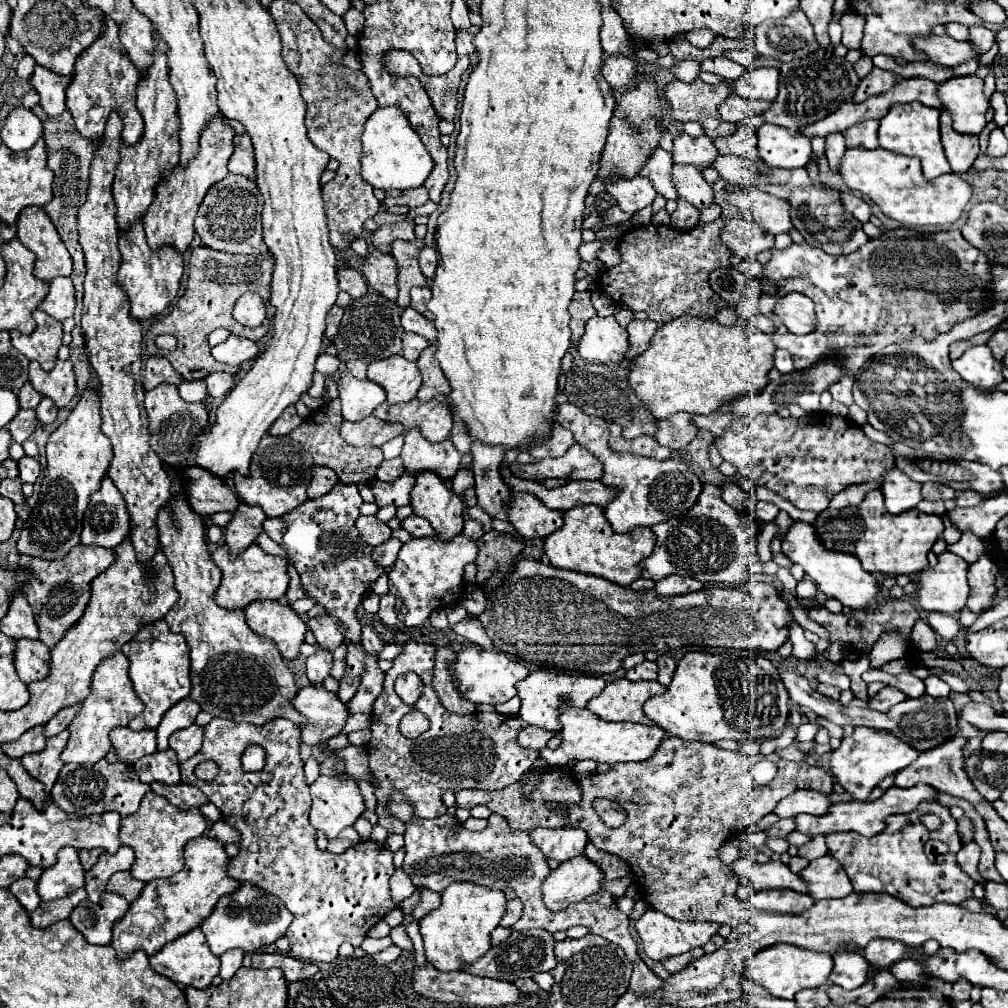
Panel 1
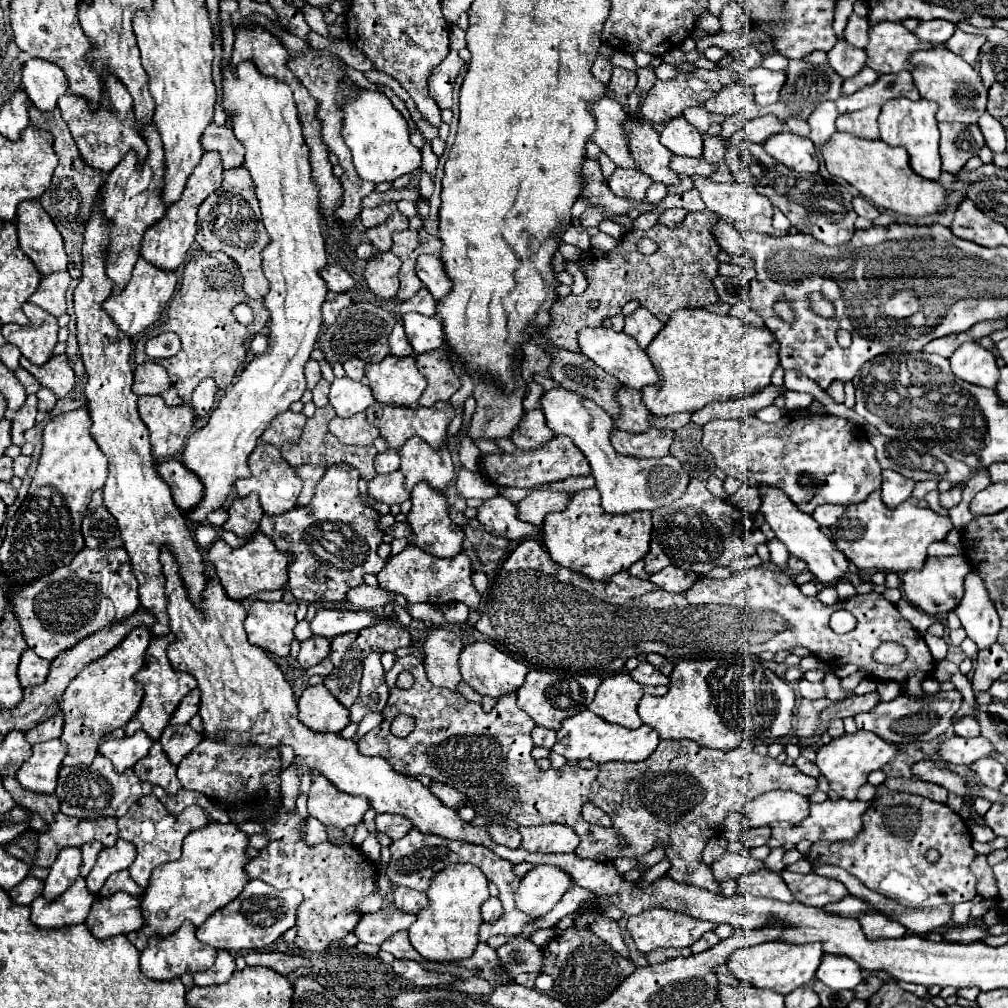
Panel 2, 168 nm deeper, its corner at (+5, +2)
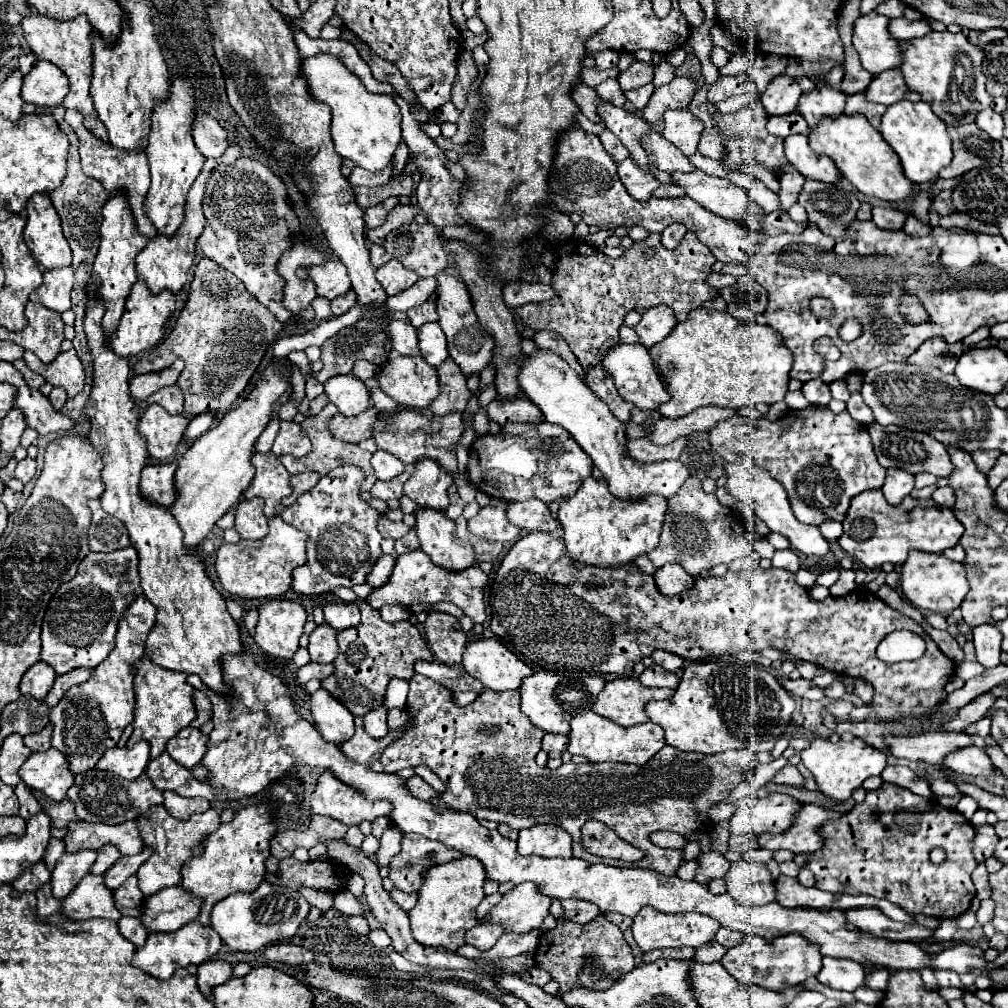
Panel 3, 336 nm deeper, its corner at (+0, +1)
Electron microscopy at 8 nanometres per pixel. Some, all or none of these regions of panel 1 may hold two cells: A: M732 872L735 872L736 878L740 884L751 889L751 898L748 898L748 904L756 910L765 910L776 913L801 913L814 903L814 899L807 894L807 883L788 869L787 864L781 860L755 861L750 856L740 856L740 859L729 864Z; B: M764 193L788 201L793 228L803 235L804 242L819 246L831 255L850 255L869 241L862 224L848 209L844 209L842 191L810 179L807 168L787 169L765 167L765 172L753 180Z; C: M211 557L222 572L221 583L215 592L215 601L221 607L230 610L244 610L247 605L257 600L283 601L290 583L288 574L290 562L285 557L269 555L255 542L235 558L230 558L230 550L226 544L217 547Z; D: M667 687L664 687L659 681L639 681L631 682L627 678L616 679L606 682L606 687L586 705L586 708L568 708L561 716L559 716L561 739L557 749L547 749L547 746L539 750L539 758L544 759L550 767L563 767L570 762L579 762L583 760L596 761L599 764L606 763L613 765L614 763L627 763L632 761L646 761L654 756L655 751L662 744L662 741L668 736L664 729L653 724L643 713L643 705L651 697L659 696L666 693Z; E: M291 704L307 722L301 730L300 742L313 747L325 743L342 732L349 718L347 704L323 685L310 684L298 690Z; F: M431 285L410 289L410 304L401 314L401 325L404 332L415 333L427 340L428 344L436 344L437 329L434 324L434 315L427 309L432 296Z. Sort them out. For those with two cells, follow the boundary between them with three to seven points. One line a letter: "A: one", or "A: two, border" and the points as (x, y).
A: two, border (752, 892), (762, 888), (784, 887), (806, 894)
B: one
C: one
D: two, border (585, 708), (608, 721), (630, 721), (653, 725)
E: one
F: two, border (409, 307), (414, 308), (427, 318), (433, 320)

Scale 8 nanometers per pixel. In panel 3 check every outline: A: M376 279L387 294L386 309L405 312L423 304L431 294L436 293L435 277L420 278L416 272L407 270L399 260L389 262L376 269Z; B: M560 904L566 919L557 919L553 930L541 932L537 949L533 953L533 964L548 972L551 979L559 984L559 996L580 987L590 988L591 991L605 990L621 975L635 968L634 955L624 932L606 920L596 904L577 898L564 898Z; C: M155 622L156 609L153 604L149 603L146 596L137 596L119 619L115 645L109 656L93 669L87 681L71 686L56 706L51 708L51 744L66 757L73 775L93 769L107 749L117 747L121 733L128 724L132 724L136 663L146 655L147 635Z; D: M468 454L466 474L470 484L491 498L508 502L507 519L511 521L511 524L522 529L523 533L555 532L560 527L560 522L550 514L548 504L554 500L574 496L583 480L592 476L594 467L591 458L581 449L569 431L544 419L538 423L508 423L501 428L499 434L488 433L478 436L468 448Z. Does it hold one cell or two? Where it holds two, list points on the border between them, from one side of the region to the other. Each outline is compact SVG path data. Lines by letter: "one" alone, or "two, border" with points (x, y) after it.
A: two, border (419, 277), (407, 289), (387, 297)
B: two, border (600, 914), (583, 924), (566, 919)
C: one
D: two, border (508, 502), (536, 498), (547, 504)

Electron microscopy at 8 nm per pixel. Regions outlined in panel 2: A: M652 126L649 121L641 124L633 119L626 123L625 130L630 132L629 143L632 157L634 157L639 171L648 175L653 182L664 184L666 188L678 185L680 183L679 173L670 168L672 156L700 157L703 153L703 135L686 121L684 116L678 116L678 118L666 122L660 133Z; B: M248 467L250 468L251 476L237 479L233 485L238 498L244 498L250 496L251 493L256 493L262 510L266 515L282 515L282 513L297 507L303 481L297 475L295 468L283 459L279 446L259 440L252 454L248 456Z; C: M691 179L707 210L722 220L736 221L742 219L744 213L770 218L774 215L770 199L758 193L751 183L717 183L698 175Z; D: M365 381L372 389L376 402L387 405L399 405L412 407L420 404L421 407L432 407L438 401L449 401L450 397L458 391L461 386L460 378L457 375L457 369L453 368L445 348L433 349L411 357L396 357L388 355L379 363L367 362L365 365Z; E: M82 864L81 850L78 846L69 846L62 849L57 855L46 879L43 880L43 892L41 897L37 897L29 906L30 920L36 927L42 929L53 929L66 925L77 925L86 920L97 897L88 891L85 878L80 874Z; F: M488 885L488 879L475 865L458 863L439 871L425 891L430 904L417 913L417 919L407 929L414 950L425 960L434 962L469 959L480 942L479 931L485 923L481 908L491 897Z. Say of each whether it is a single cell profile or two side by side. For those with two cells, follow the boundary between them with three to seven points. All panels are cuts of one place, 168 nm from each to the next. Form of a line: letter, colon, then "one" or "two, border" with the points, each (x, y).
A: two, border (659, 133), (660, 141), (674, 154)
B: one
C: one
D: two, border (414, 355), (413, 359), (416, 368), (426, 382), (416, 401), (417, 403)
E: two, border (81, 876), (57, 898), (47, 900), (42, 896)
F: one

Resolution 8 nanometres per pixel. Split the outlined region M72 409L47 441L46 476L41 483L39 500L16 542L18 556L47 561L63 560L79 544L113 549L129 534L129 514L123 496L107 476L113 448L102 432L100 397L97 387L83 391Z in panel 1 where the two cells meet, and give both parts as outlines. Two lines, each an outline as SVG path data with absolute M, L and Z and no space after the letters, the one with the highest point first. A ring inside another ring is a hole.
M97 387L83 391L72 409L47 441L46 476L41 483L39 500L24 525L16 542L18 556L29 556L47 561L63 560L81 544L81 530L90 497L101 488L113 459L113 448L102 432L100 397Z
M109 477L102 479L101 488L90 497L85 512L81 544L113 549L129 534L129 514L123 496Z

